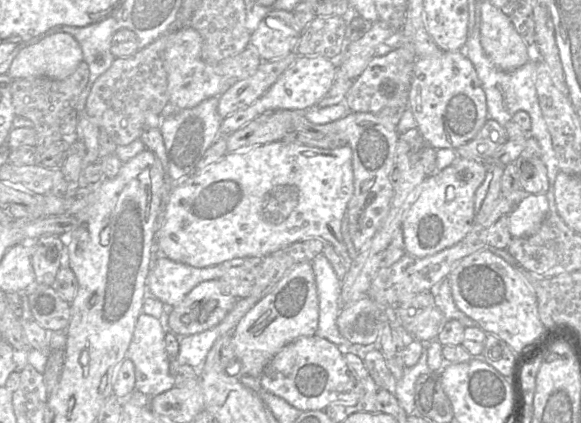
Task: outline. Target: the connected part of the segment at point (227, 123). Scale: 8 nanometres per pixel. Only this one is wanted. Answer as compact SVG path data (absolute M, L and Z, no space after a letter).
M299 55L279 76L276 82L254 103L223 118L220 132L224 135L229 135L264 113L278 110L305 111L315 106L331 88L336 71L336 61L321 55Z

